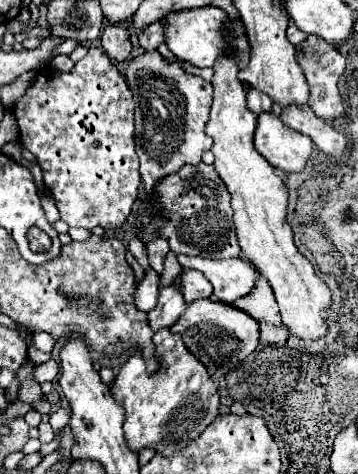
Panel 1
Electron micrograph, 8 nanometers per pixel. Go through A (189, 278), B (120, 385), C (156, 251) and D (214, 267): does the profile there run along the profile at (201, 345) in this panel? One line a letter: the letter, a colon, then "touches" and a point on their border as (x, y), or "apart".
A: touches (199, 299)
B: touches (187, 348)
C: apart
D: touches (221, 301)

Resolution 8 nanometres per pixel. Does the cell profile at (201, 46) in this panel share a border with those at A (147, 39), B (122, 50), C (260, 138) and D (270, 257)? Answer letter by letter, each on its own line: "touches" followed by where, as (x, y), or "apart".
A: touches (165, 29)
B: apart
C: apart
D: touches (227, 56)

